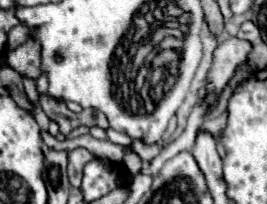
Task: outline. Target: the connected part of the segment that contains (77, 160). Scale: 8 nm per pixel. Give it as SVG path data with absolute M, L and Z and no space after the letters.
M76 148L68 154L68 178L74 188L80 186L80 176L82 176L84 164L88 164L92 160L94 160L94 156L86 148Z

